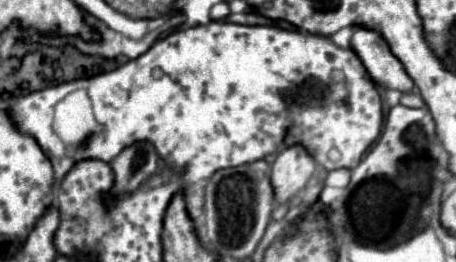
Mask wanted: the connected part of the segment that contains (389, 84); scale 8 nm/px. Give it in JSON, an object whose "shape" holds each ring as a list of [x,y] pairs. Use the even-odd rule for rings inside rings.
{"shape":[[[355,27],[355,35],[351,41],[353,51],[361,57],[369,75],[375,83],[387,89],[395,89],[401,93],[411,93],[415,83],[403,69],[401,61],[391,53],[389,45],[381,39],[377,31]]]}

